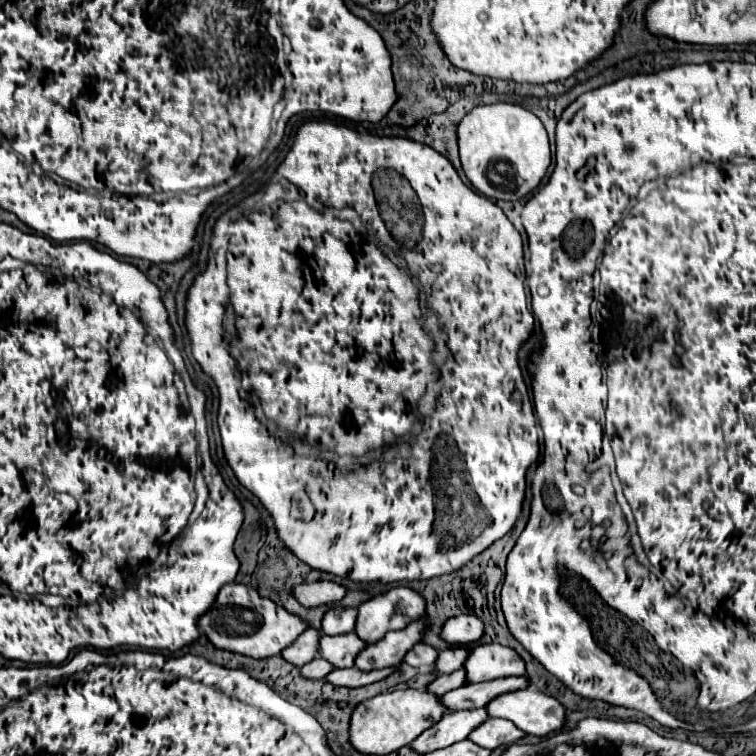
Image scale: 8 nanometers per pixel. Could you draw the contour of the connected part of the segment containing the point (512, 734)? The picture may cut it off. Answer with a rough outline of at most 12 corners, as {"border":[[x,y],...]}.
{"border":[[489,718],[469,734],[487,750],[525,738],[513,722]]}

